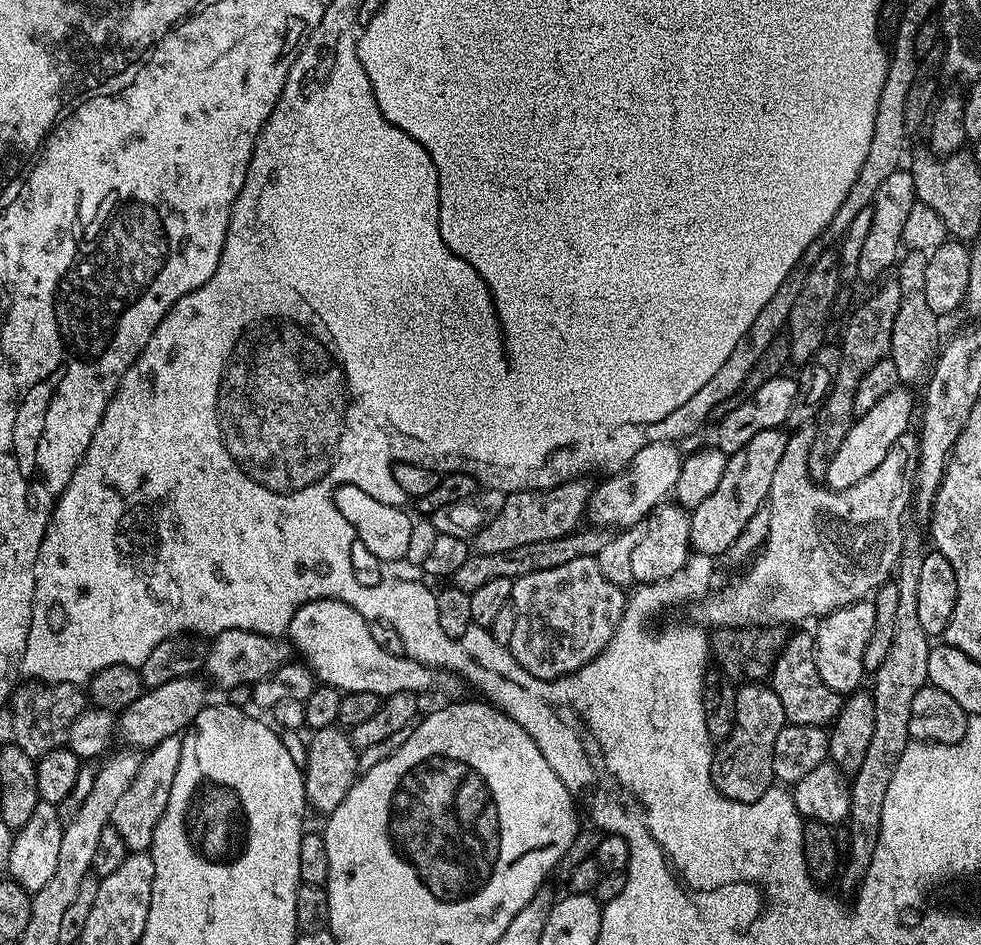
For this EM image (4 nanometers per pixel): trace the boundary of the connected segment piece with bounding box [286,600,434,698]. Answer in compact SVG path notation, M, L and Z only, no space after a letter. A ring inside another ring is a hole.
M311 600L296 611L286 636L317 681L341 693L365 692L383 698L399 692L421 694L432 684L433 669L408 656L382 650L370 634L370 621L341 600Z

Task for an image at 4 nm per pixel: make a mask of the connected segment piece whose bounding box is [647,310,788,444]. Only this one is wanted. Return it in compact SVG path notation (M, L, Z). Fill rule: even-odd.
M773 310L769 316L760 316L760 320L756 320L756 324L752 327L752 336L744 336L744 344L740 344L740 348L736 348L736 356L729 358L728 364L724 364L724 372L720 372L720 376L716 376L716 380L712 380L712 384L708 384L708 388L704 388L704 392L700 392L700 396L692 396L692 400L688 400L688 404L684 404L684 408L680 408L680 412L672 412L672 416L668 416L668 420L664 420L664 424L656 424L656 428L647 428L647 436L652 436L652 444L654 442L663 444L681 442L680 440L686 439L691 432L698 431L703 426L704 419L712 416L714 406L718 406L726 398L730 398L730 394L739 390L742 382L746 380L746 374L750 374L754 362L758 362L758 358L762 358L762 350L766 350L766 346L770 346L772 339L781 335L782 329L787 323L788 313L784 310Z

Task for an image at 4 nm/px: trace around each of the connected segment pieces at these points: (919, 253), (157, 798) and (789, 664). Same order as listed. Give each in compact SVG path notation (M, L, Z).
M909 249L896 266L894 278L898 282L901 291L901 303L898 305L898 314L894 318L891 331L891 350L889 359L894 362L894 368L898 372L901 383L914 382L921 375L927 373L933 358L935 357L938 343L939 319L930 310L926 299L926 262L927 253L923 250Z
M171 736L147 749L143 753L134 782L130 782L126 792L118 802L114 803L110 826L118 830L128 852L148 852L151 849L154 826L158 826L158 818L162 818L162 810L166 810L166 802L170 802L170 786L174 786L178 758L182 758L180 736Z
M811 631L796 632L789 640L787 637L783 641L780 651L776 653L776 660L772 663L770 686L778 694L785 721L790 724L831 725L842 703L841 693L830 690L830 686L826 686L818 674L814 636Z

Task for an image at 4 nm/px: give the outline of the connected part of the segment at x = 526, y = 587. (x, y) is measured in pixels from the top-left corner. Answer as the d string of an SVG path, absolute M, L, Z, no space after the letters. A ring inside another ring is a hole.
M574 558L574 562L553 566L551 570L538 570L538 574L526 574L512 581L510 602L514 606L514 638L510 638L507 647L534 678L557 680L586 666L608 645L610 638L614 638L624 617L626 592L602 574L594 558Z

